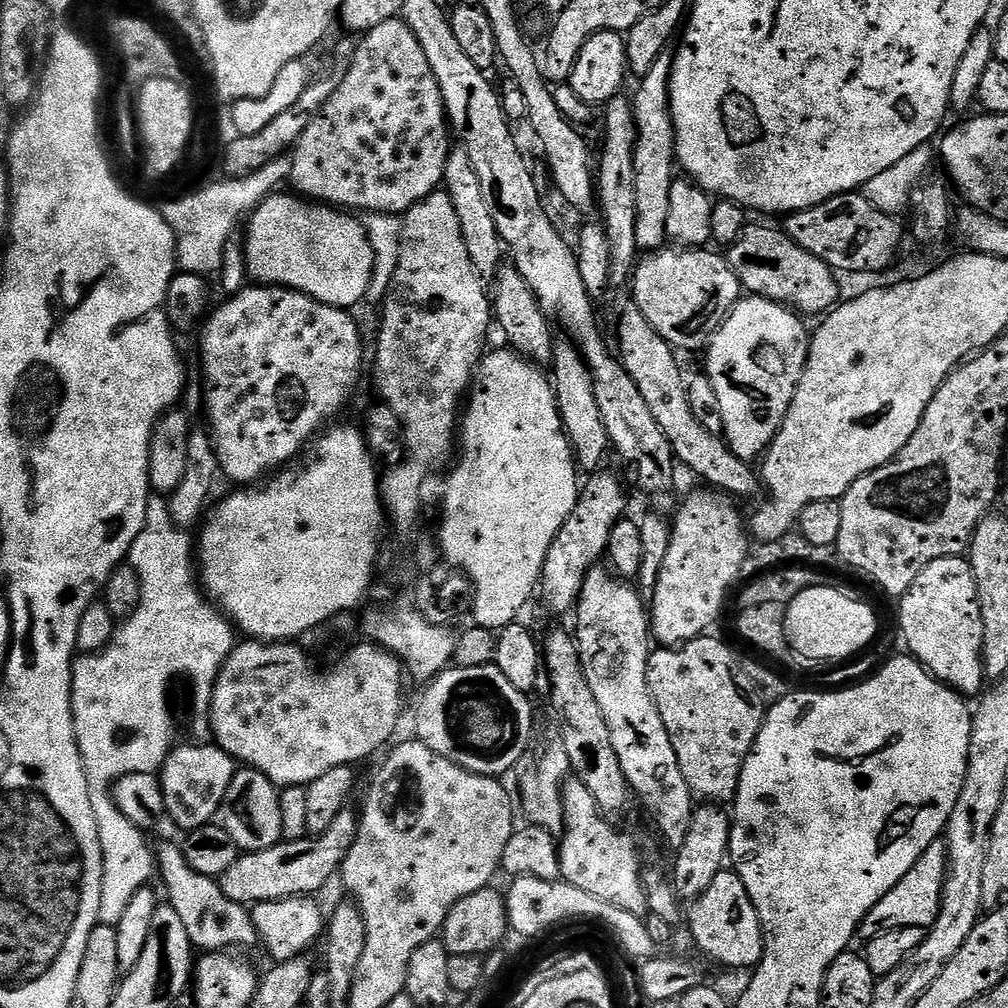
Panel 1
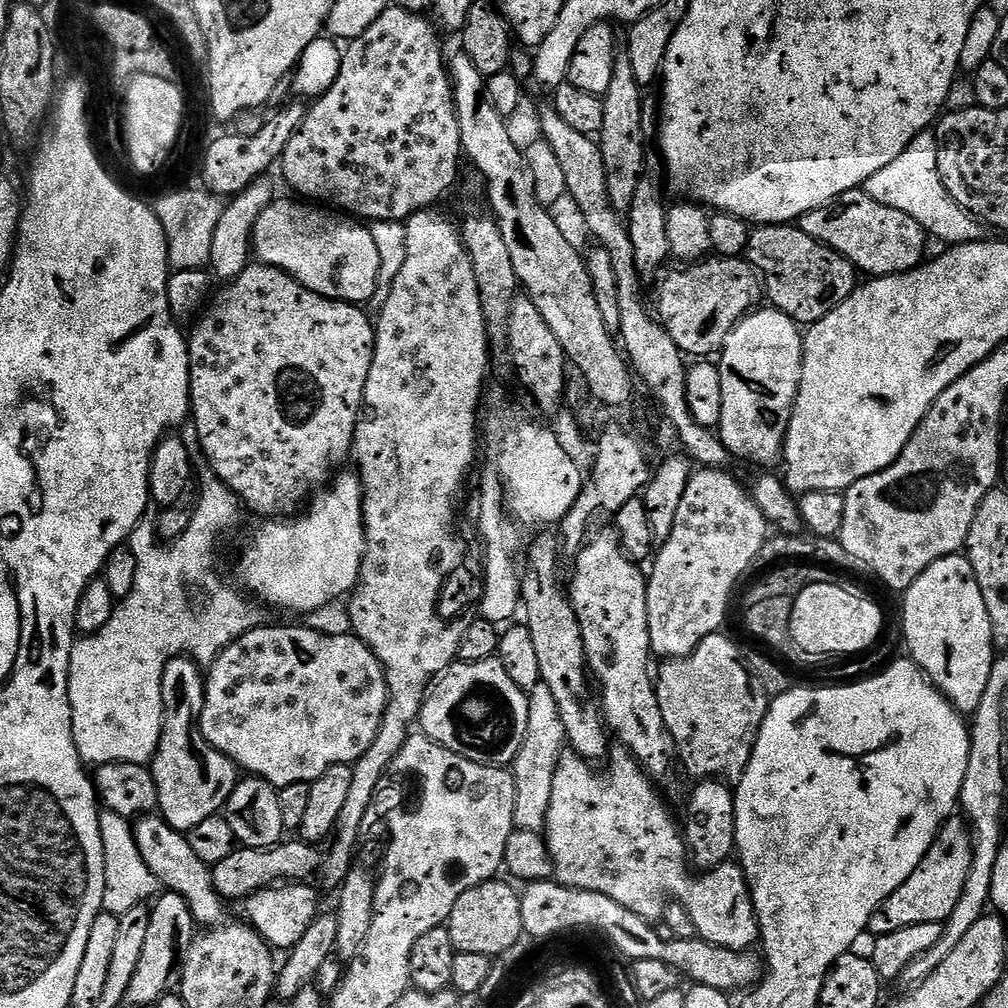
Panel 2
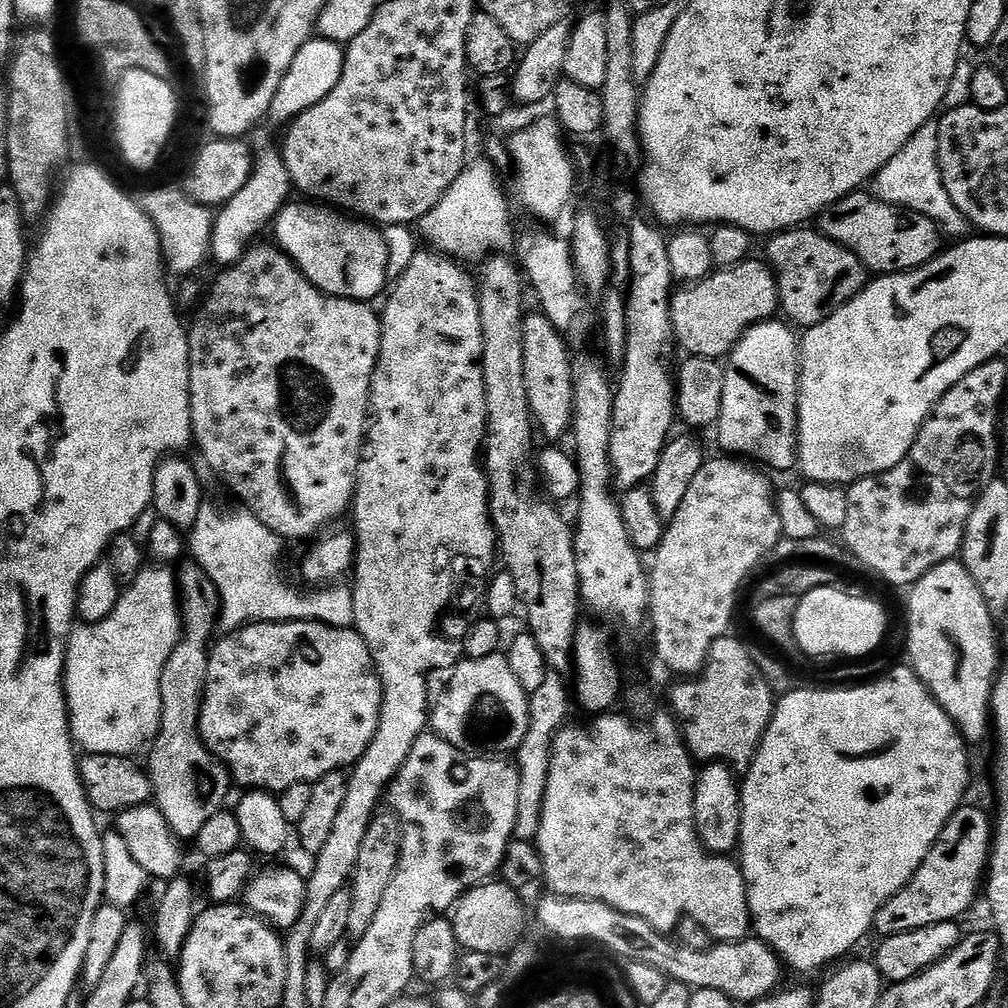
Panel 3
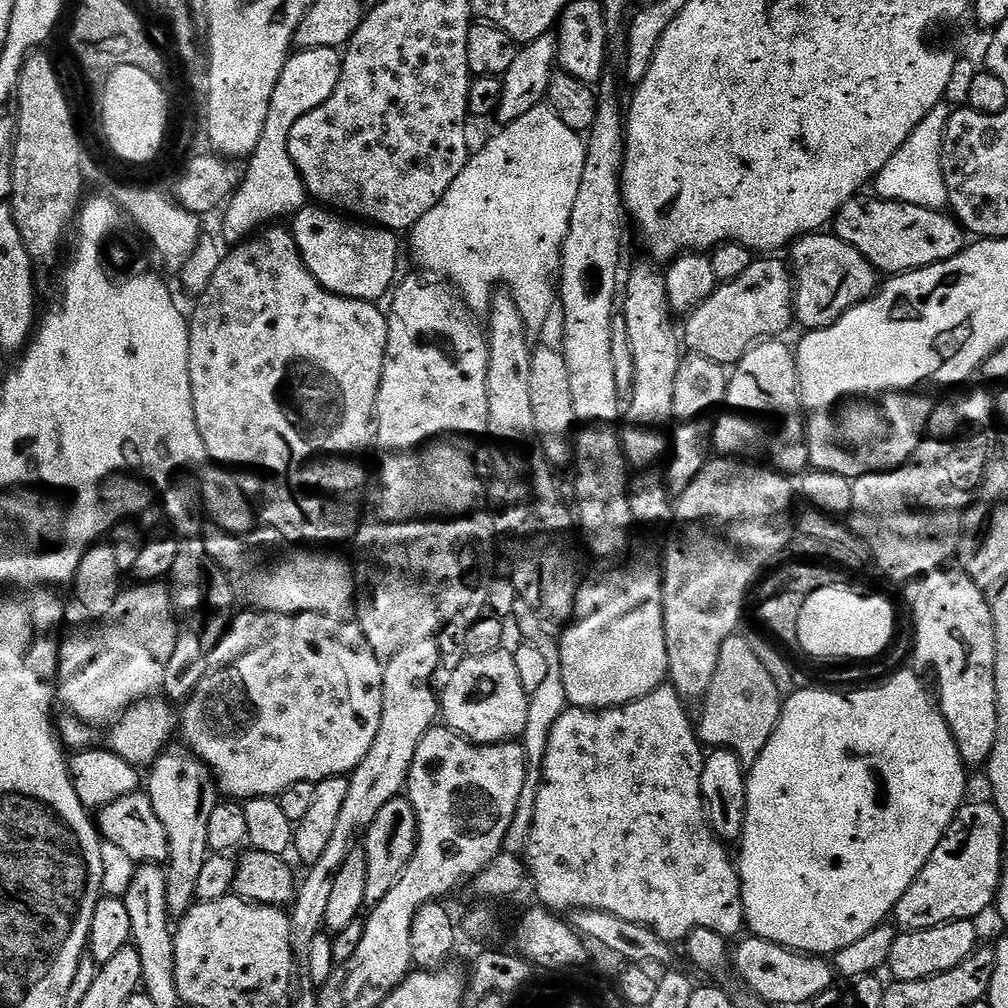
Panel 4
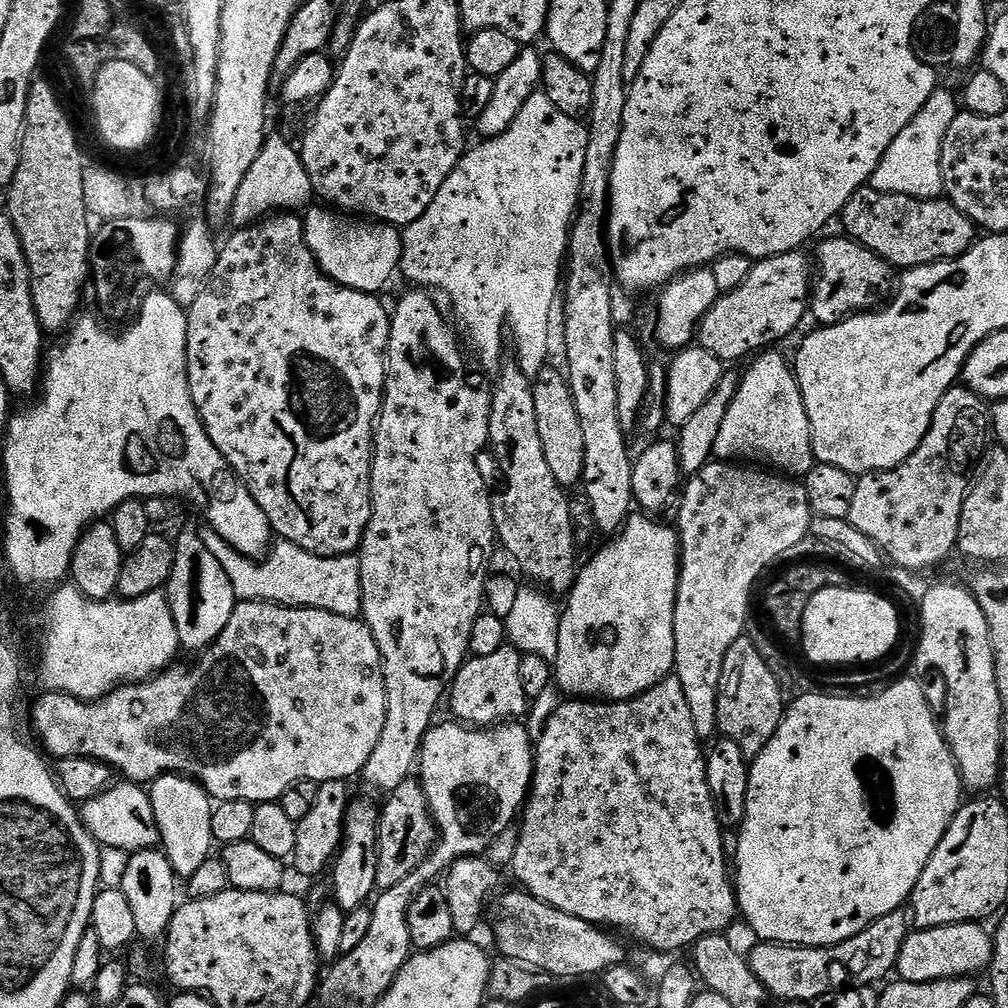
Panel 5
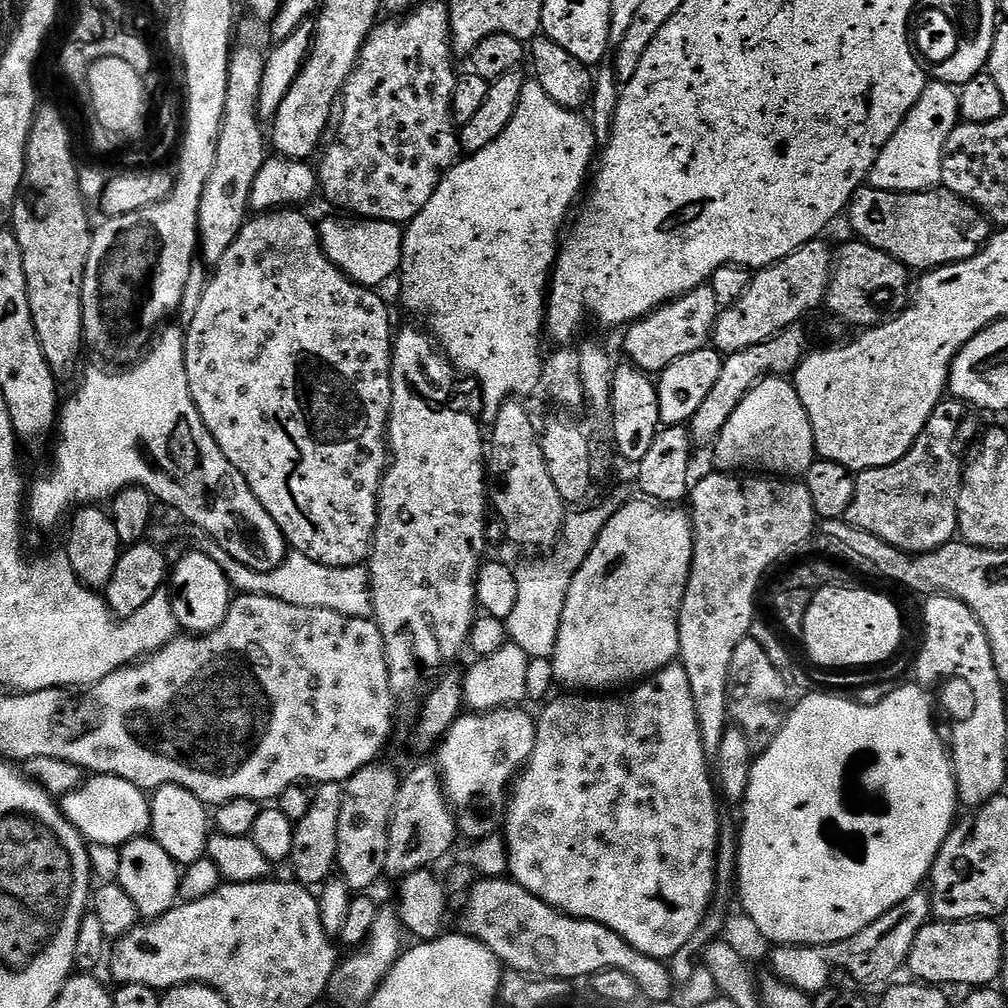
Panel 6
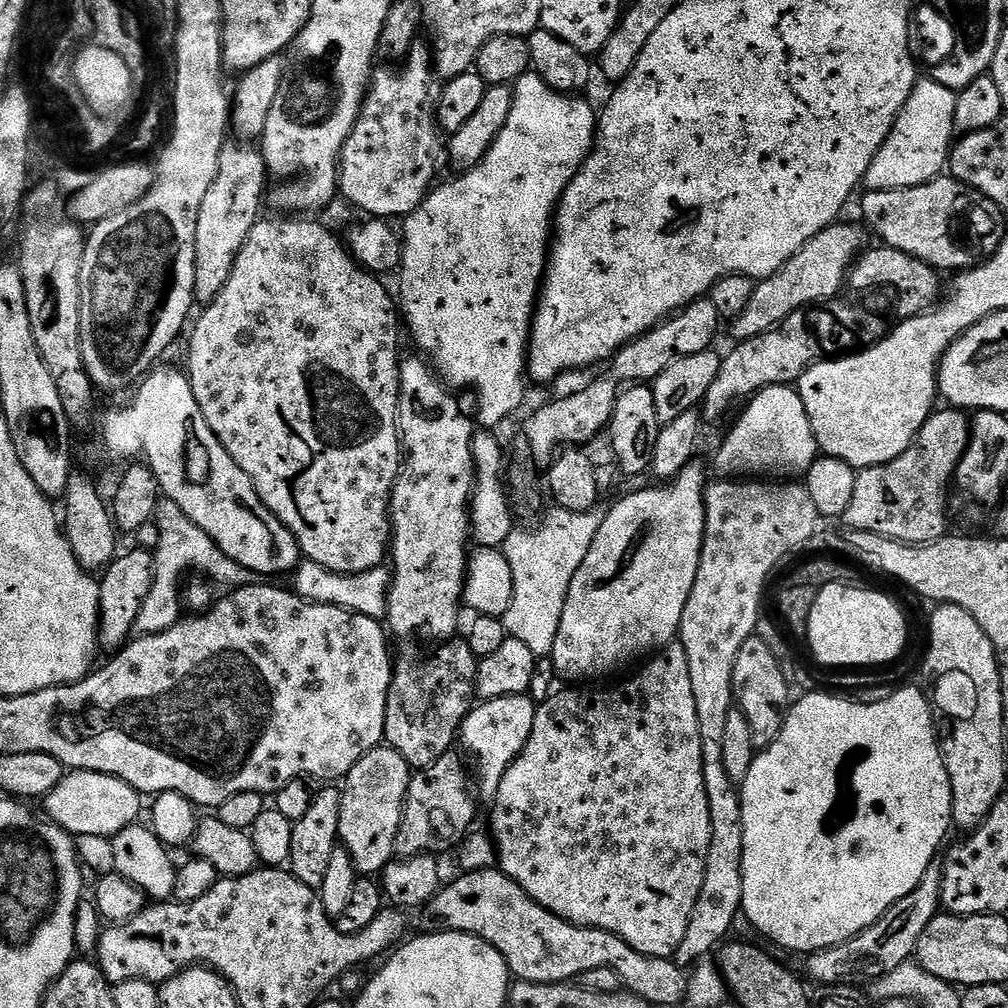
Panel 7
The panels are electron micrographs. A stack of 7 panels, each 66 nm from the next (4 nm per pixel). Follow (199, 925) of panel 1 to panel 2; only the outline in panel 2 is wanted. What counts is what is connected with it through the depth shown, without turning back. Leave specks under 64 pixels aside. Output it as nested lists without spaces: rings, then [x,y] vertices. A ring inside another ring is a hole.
[[[159,814],[139,817],[135,821],[134,831],[142,862],[150,866],[150,874],[158,878],[161,889],[177,892],[187,902],[193,921],[197,925],[219,925],[225,919],[225,901],[221,900],[214,890],[209,865],[204,864],[202,858],[198,858],[198,854],[194,854],[187,835],[174,830]]]

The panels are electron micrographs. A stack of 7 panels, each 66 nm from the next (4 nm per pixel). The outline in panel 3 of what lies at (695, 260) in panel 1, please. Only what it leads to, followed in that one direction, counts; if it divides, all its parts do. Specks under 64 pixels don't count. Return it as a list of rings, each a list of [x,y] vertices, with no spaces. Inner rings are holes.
[[[749,258],[733,268],[722,268],[713,271],[705,280],[681,287],[673,295],[670,318],[672,319],[672,334],[677,345],[688,351],[689,357],[701,356],[707,360],[720,360],[727,357],[742,339],[745,332],[754,324],[771,321],[780,308],[780,295],[776,289],[776,275],[763,259]]]

